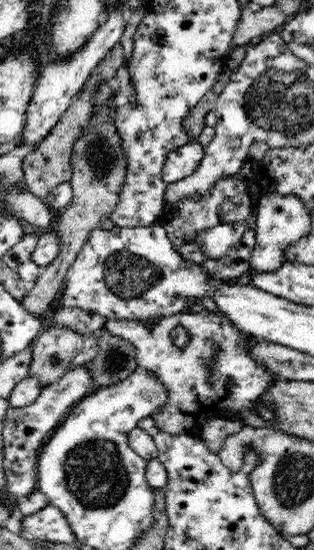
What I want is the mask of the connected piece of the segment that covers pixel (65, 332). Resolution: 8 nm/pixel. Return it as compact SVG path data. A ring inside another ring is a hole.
M49 325L34 339L32 363L28 369L28 376L38 376L42 387L60 379L69 369L70 362L80 353L84 343L84 336L62 326Z

